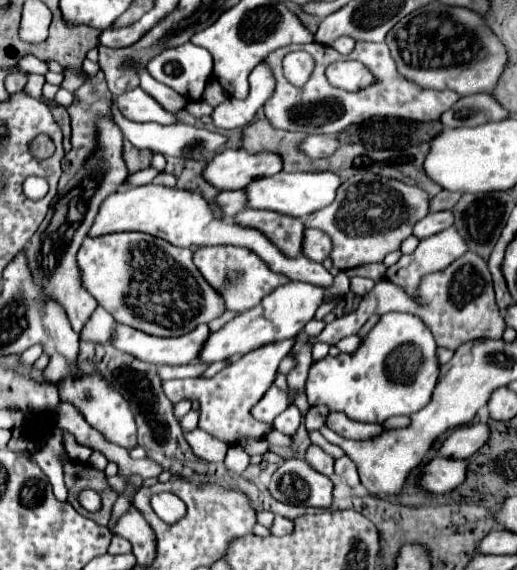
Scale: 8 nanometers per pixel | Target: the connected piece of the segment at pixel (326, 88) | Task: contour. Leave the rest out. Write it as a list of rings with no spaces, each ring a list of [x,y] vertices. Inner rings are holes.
[[[359,41],[355,45],[355,49],[347,55],[347,59],[363,61],[363,65],[367,69],[371,69],[375,83],[365,89],[351,93],[351,91],[337,89],[327,81],[327,77],[325,77],[327,65],[331,65],[333,61],[341,61],[341,59],[345,59],[341,53],[337,53],[333,47],[321,45],[321,43],[309,43],[303,47],[289,45],[289,47],[283,47],[281,51],[273,51],[273,55],[269,55],[267,63],[271,65],[271,69],[275,73],[277,89],[275,89],[273,97],[263,107],[271,125],[277,129],[285,129],[285,131],[303,131],[303,133],[313,133],[313,135],[317,135],[317,133],[339,135],[349,125],[361,123],[369,117],[399,117],[399,119],[411,119],[411,121],[435,121],[459,101],[459,93],[455,93],[455,91],[423,89],[415,81],[409,81],[403,75],[399,75],[395,59],[391,57],[387,43]],[[299,49],[305,49],[317,61],[317,67],[315,67],[311,79],[305,83],[305,87],[295,87],[291,83],[287,83],[287,79],[283,77],[283,67],[281,67],[283,57],[287,53],[299,51]]]

